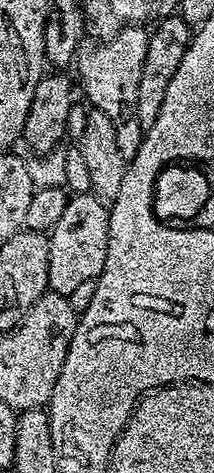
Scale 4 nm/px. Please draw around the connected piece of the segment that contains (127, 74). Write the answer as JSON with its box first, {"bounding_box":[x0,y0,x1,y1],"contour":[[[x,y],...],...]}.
{"bounding_box":[75,27,149,162],"contour":[[[121,27],[117,34],[110,41],[105,41],[102,45],[97,45],[94,49],[86,48],[80,54],[76,62],[75,69],[81,72],[81,85],[85,88],[84,100],[92,108],[103,111],[107,119],[111,119],[111,124],[115,127],[115,143],[119,143],[119,151],[123,154],[125,162],[130,162],[133,156],[139,151],[143,130],[137,118],[137,100],[139,99],[139,75],[143,75],[143,59],[147,59],[147,43],[149,33],[141,30],[141,27]]]}

